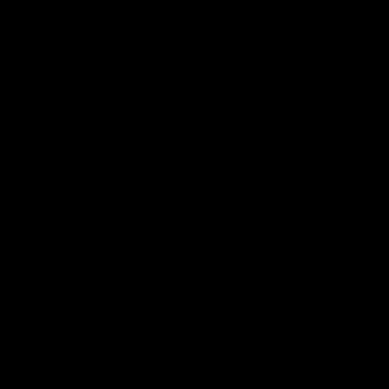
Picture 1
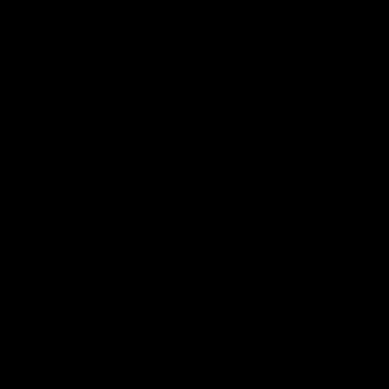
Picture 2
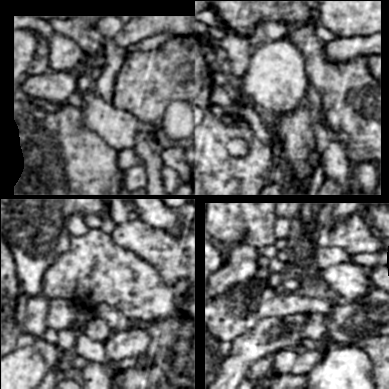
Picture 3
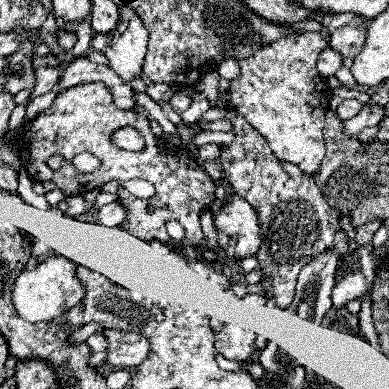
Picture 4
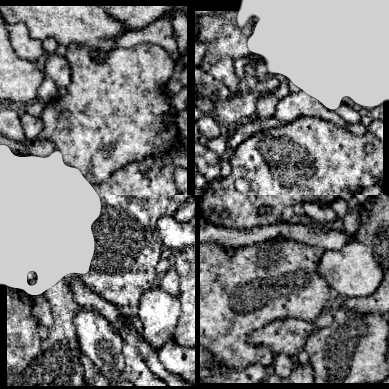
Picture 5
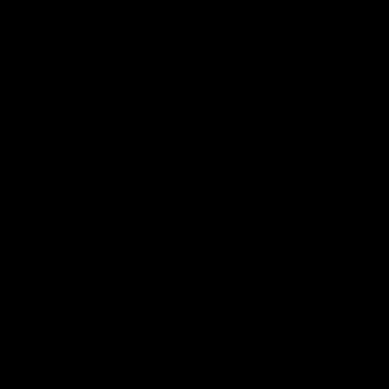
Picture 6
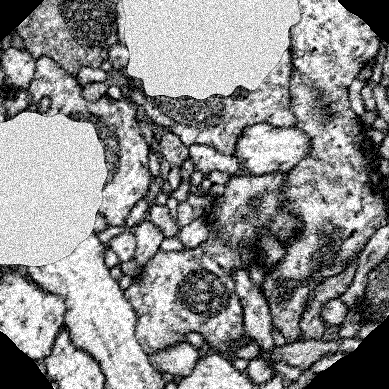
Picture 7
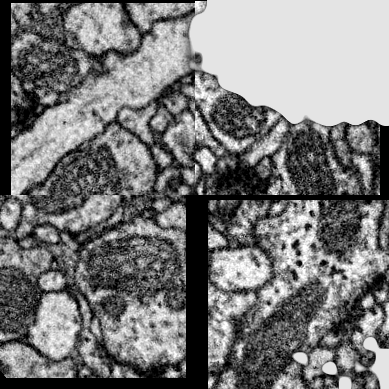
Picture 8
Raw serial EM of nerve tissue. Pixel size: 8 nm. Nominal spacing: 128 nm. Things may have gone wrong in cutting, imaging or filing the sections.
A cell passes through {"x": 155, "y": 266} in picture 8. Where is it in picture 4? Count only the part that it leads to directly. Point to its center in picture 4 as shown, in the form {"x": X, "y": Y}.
{"x": 174, "y": 318}

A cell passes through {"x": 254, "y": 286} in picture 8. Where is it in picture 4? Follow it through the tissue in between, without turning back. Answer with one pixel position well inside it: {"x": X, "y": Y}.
{"x": 236, "y": 344}

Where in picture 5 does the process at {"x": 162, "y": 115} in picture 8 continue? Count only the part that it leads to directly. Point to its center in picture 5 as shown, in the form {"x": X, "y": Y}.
{"x": 209, "y": 130}

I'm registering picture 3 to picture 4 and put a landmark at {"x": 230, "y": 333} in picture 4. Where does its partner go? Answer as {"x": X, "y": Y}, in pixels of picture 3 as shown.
{"x": 327, "y": 261}

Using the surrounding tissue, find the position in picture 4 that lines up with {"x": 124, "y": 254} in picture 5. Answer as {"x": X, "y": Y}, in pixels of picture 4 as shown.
{"x": 277, "y": 246}

